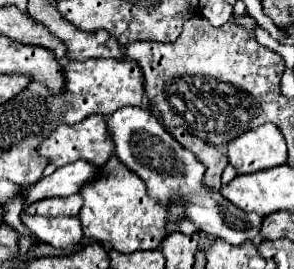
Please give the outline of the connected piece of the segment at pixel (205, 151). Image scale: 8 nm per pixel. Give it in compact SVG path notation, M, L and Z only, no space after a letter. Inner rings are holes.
M173 127L173 129L169 129L169 133L173 133L175 141L179 145L185 145L185 149L191 149L191 153L205 165L205 185L207 185L207 189L221 189L221 173L229 163L227 157L223 155L223 151L215 145L203 143L199 137L189 135L181 127Z

